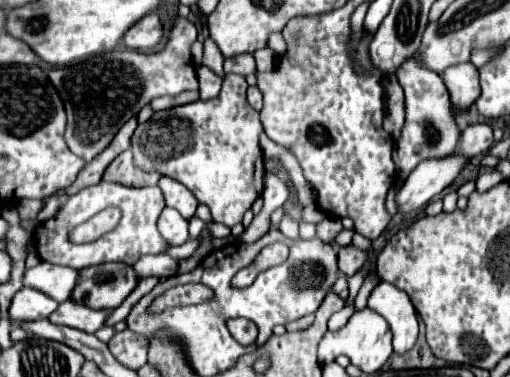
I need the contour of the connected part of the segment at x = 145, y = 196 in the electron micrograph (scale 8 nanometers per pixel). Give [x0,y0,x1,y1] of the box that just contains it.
[33,180,171,268]

